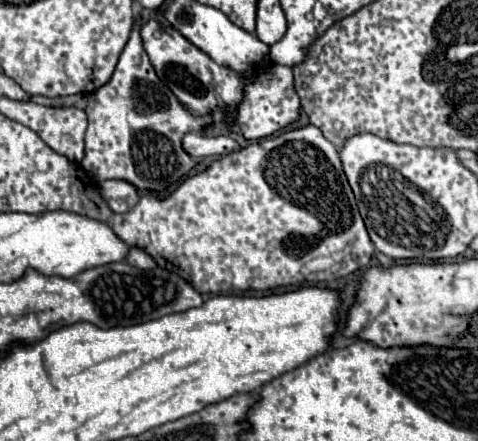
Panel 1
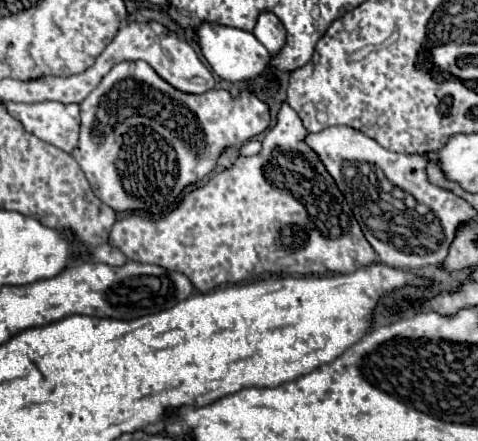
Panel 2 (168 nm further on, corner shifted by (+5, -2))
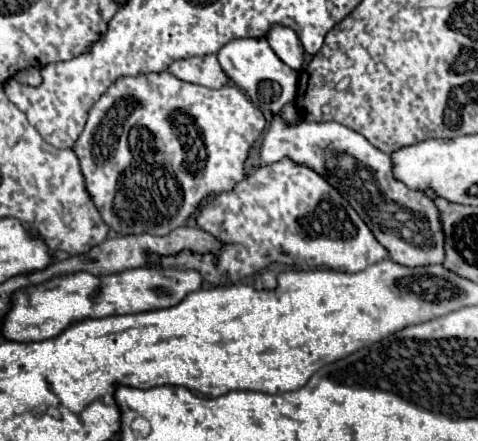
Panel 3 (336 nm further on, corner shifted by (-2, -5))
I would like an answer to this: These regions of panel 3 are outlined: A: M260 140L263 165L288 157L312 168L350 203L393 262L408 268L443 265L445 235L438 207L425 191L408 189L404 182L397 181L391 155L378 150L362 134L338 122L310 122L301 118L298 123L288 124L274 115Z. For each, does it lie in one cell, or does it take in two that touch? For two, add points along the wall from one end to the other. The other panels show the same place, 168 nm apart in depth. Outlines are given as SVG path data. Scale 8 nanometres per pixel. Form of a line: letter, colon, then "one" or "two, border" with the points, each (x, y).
A: one

